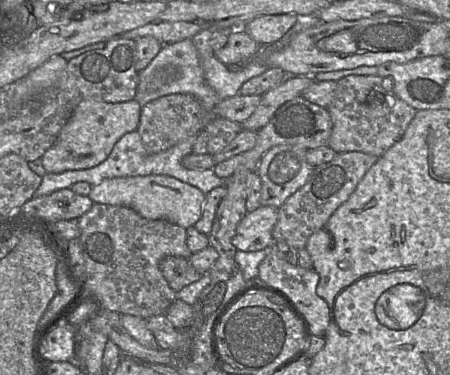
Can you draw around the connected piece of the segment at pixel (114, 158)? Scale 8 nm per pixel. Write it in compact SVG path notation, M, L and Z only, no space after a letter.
M137 130L128 132L114 144L108 157L97 166L83 170L69 170L62 173L46 173L42 177L42 182L35 193L40 193L41 191L45 193L49 189L71 188L73 184L82 181L94 186L100 184L104 179L114 177L166 175L195 186L204 194L207 194L216 187L224 186L225 182L224 179L214 173L213 169L191 170L182 165L182 159L192 153L192 146L196 139L197 135L193 135L163 152L149 155Z

